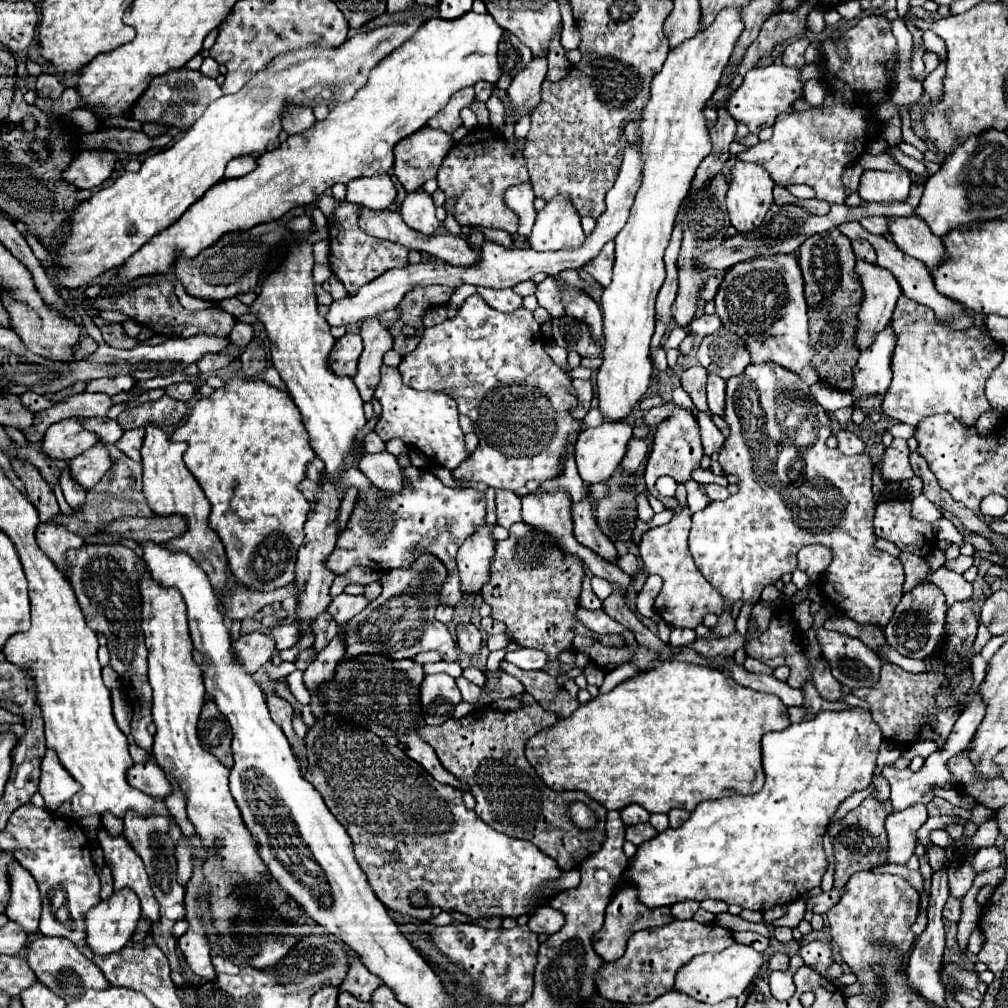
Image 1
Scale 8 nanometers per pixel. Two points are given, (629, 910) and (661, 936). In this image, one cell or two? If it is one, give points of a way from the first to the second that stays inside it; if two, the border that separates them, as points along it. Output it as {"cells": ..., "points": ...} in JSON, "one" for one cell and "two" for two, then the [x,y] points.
{"cells":"two","points":[[604,962],[620,959],[625,954],[628,940],[635,933],[643,929],[664,927],[674,920]]}

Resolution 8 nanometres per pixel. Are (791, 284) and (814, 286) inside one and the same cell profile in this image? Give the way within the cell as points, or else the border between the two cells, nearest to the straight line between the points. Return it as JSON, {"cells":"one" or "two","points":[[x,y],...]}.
{"cells":"two","points":[[798,252],[798,262],[804,279],[805,301],[807,302],[808,332],[812,341],[812,348],[814,349],[813,366]]}

